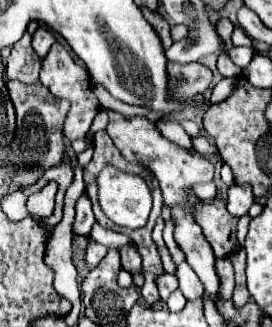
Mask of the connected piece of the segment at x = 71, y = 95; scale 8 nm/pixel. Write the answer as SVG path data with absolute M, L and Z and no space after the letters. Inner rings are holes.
M54 44L48 52L48 56L42 60L42 70L40 70L40 82L56 96L56 98L66 98L70 100L70 112L66 116L66 122L64 122L64 136L70 138L70 140L78 140L78 138L84 138L94 116L98 114L100 110L100 104L90 88L90 82L88 82L88 72L82 64L78 64L72 54L62 46L62 44Z

